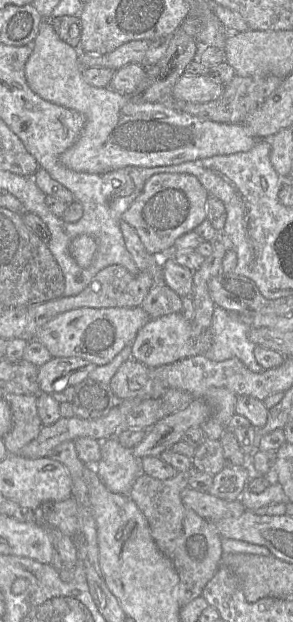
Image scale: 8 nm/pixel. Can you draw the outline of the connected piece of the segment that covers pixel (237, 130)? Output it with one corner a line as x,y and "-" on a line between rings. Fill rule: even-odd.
43,18
32,42
32,53
25,64
25,77
30,89
42,99
74,110
85,118
84,128
69,149
60,156
61,163
74,171
103,174
127,166
159,167
178,165
188,161
249,151
258,139
246,132
243,124
218,123
202,120
161,103
136,103
129,94
121,94
109,87
97,88
83,78
80,51
62,41
50,21

